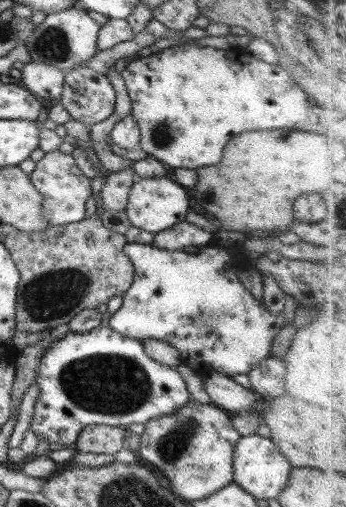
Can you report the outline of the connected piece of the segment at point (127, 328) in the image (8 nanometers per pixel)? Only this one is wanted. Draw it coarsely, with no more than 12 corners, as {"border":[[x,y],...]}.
{"border":[[127,243],[109,326],[202,377],[272,357],[283,314],[238,279],[240,246]]}

